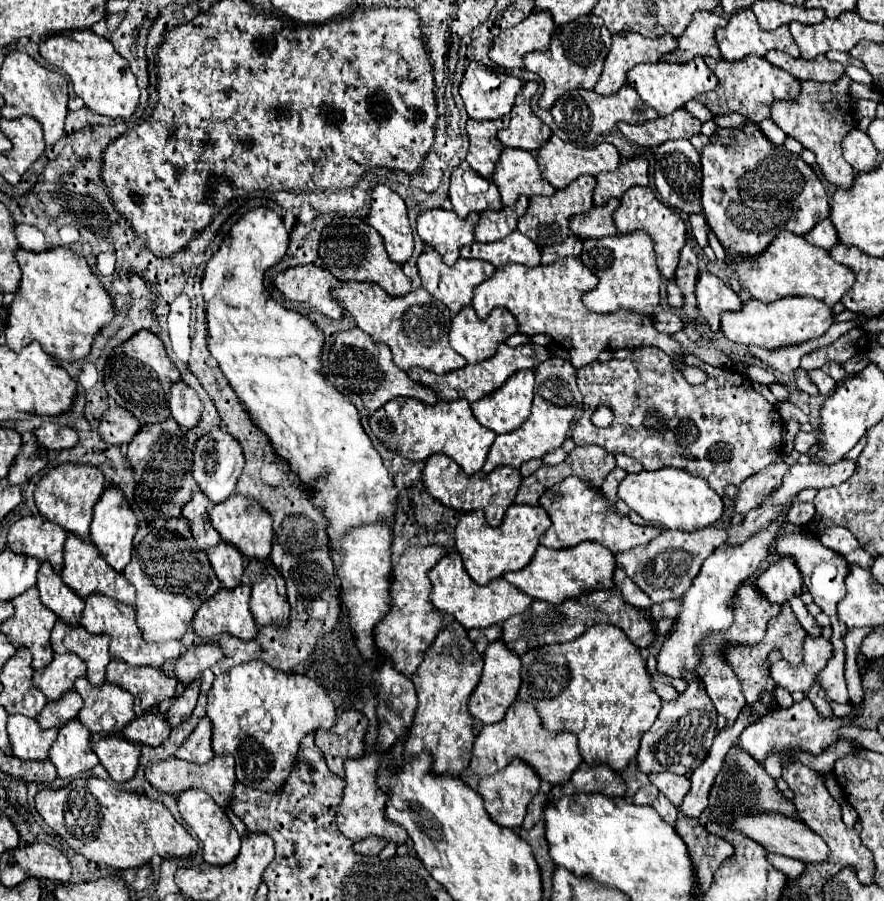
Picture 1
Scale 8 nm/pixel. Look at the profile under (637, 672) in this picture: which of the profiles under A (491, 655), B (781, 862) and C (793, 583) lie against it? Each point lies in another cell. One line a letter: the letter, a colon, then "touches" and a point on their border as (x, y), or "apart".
A: touches (520, 677)
B: apart
C: apart

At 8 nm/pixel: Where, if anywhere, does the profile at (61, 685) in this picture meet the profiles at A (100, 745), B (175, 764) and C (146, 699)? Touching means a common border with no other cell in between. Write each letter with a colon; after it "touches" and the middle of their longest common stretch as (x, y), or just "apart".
A: apart
B: apart
C: apart

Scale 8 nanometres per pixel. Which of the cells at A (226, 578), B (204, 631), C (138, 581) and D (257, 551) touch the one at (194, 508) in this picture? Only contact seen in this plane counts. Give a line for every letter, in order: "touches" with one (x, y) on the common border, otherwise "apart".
A: touches (213, 545)
B: apart
C: touches (191, 534)
D: touches (212, 524)

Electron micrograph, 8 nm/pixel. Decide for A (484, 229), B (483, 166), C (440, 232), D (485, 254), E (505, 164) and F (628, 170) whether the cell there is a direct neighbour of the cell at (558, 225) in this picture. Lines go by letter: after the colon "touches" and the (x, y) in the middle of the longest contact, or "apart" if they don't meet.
A: touches (524, 214)
B: apart
C: apart
D: touches (529, 238)
E: touches (544, 196)
F: touches (593, 191)

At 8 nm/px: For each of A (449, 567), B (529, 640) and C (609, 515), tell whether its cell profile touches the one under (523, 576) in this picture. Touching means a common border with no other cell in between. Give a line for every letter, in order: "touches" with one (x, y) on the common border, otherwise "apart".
A: touches (518, 588)
B: touches (581, 593)
C: touches (578, 544)

